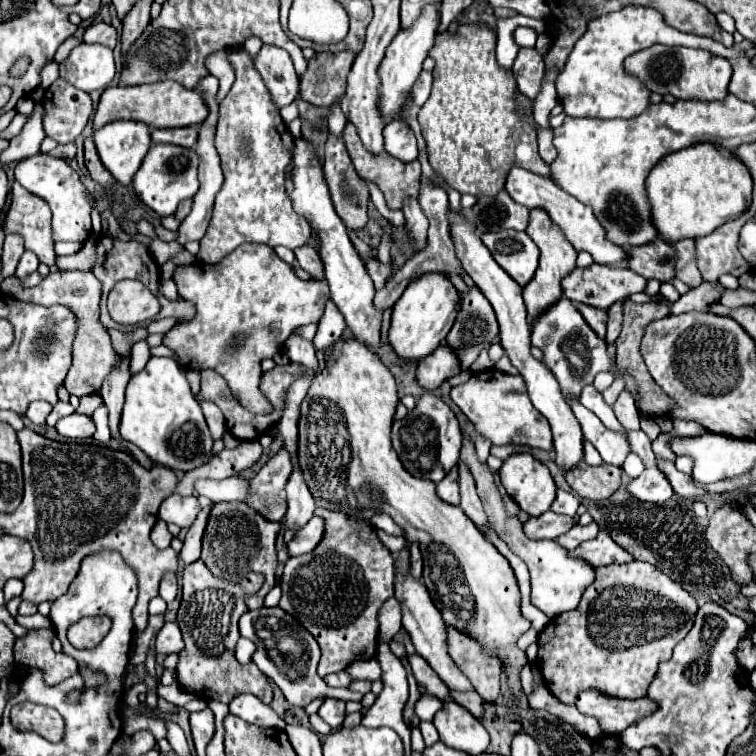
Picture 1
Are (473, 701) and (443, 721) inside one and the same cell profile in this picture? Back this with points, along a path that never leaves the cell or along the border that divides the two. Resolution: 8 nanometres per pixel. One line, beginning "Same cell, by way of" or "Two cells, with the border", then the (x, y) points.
Two cells, with the border (451, 698), (456, 703), (462, 705), (463, 708), (466, 708), (467, 712), (471, 713), (471, 716), (476, 717), (478, 721), (482, 722)

